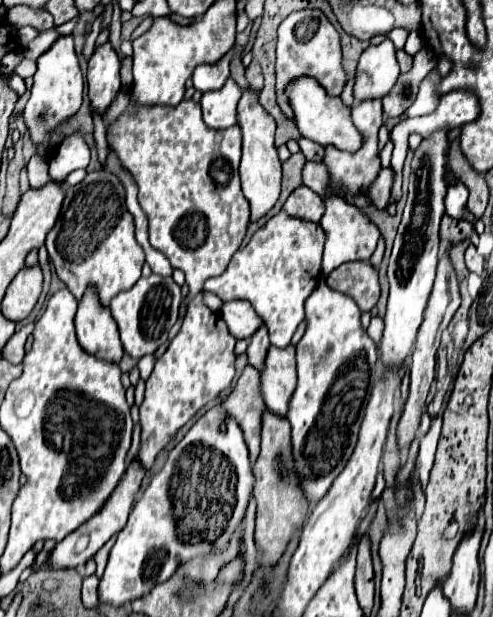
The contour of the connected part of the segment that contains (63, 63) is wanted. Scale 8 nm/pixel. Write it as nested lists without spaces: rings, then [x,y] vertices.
[[[72,35],[60,37],[44,55],[40,55],[38,71],[34,75],[32,95],[24,109],[24,123],[30,131],[32,143],[38,145],[36,153],[42,159],[50,161],[54,155],[54,149],[62,143],[64,135],[58,131],[58,127],[78,113],[82,105],[82,91],[84,91],[84,77],[78,65],[78,57],[74,53]]]

